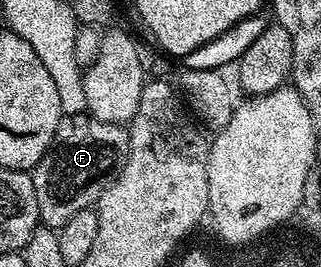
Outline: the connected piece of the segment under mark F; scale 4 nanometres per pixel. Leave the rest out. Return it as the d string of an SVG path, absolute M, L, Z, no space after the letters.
M87 113L65 115L54 133L52 144L48 146L48 152L41 157L38 165L30 172L38 197L40 223L45 227L59 229L62 225L66 225L66 221L70 221L70 217L74 217L74 213L92 207L99 200L101 190L114 182L116 174L126 165L129 153L130 137L127 126L98 121Z

